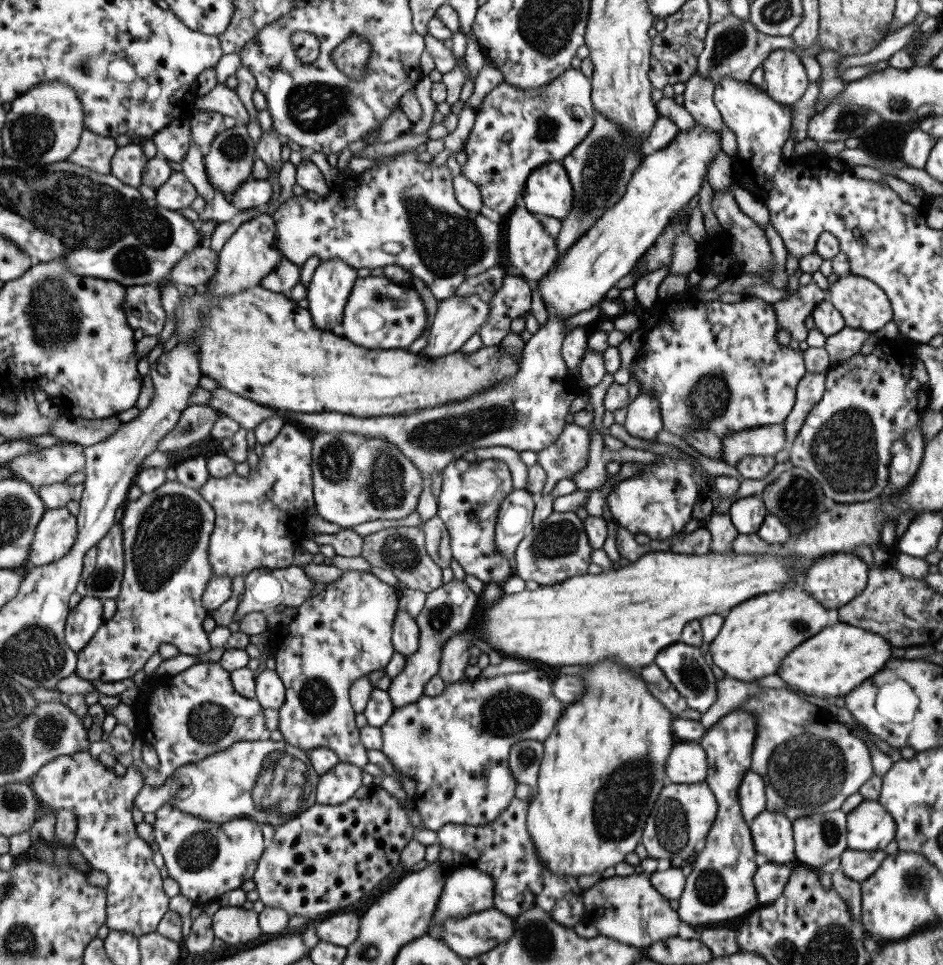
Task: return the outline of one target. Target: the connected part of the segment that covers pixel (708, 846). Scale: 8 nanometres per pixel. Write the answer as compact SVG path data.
M743 709L722 716L698 740L706 754L708 770L705 781L715 798L717 812L705 835L704 847L692 858L692 869L684 879L676 909L681 922L696 928L739 918L759 906L752 883L759 859L754 851L748 823L741 817L737 798L741 778L750 771L753 740L755 715Z

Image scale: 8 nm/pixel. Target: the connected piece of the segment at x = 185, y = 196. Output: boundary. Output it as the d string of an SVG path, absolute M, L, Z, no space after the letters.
M173 171L169 178L156 190L155 202L172 211L180 211L191 206L197 197L194 186L185 178L181 171Z

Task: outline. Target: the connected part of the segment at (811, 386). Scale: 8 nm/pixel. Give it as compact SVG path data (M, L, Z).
M805 373L797 383L794 405L785 420L782 422L785 431L785 448L791 448L793 437L801 428L807 413L819 402L824 391L825 376L823 373Z

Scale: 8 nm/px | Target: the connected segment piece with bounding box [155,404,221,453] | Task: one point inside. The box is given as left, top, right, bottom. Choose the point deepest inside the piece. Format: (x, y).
(194, 423)

